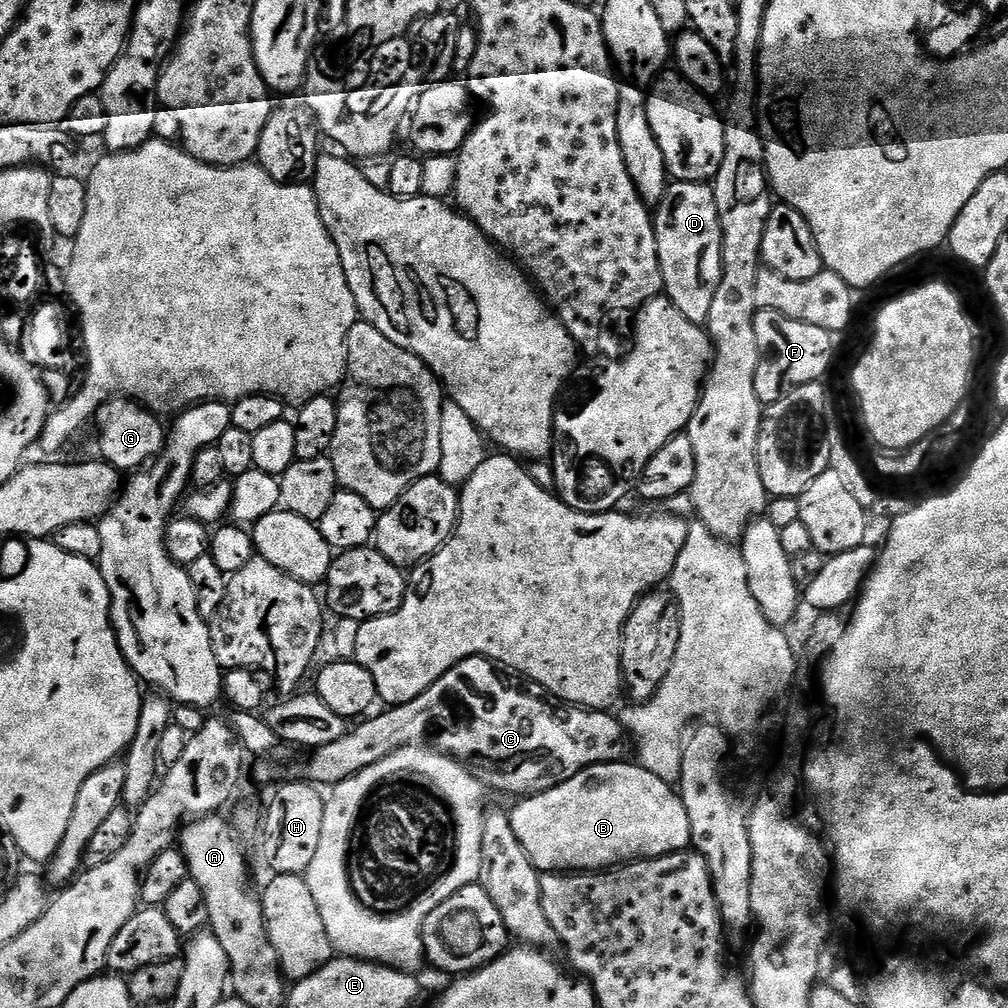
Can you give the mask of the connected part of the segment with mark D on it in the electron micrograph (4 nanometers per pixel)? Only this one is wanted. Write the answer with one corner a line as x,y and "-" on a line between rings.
685,180
669,183
666,194
655,205
652,225
658,242
658,262
662,266
663,295
674,306
678,306
678,310
682,310
690,322
707,325
718,282
722,282
722,226
718,222
718,206
714,202
711,183

